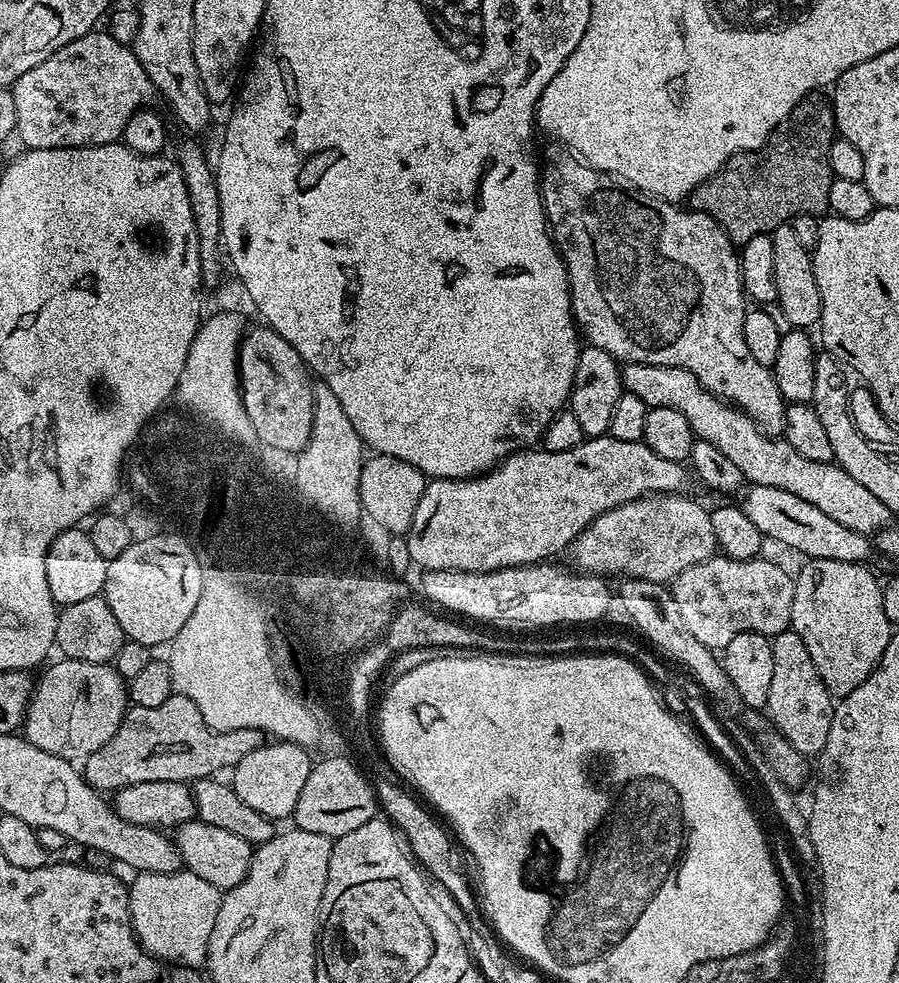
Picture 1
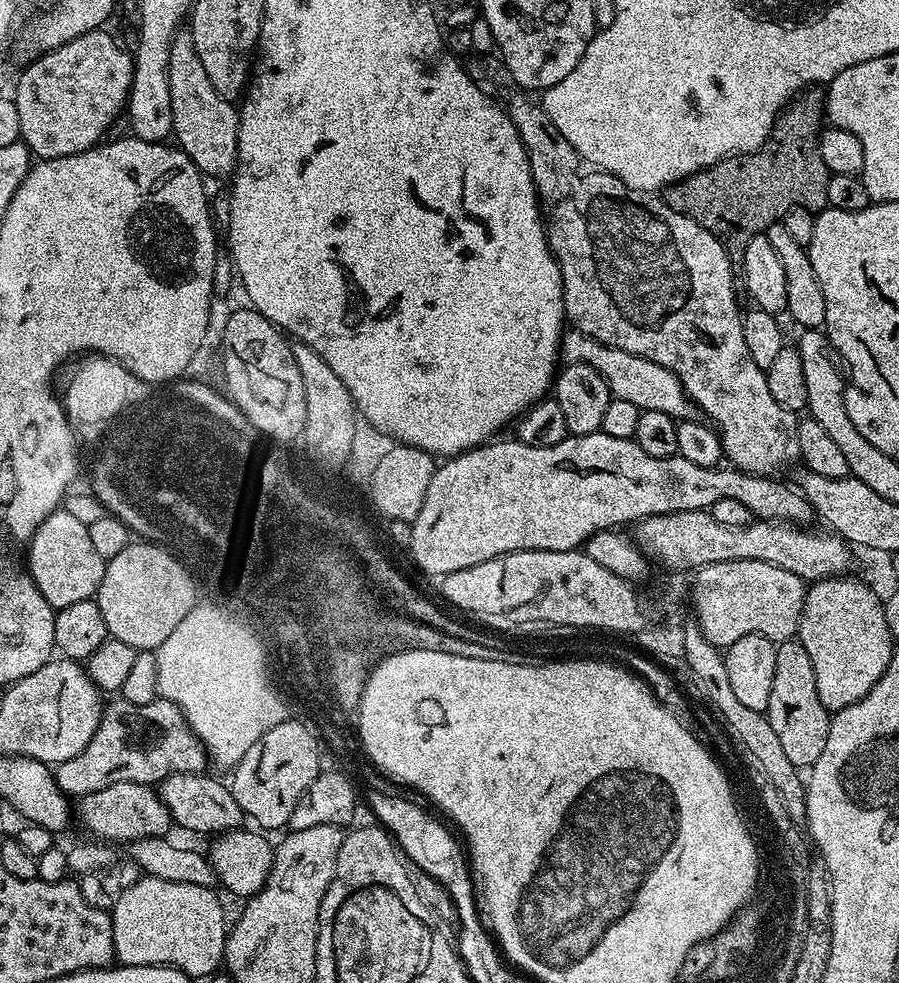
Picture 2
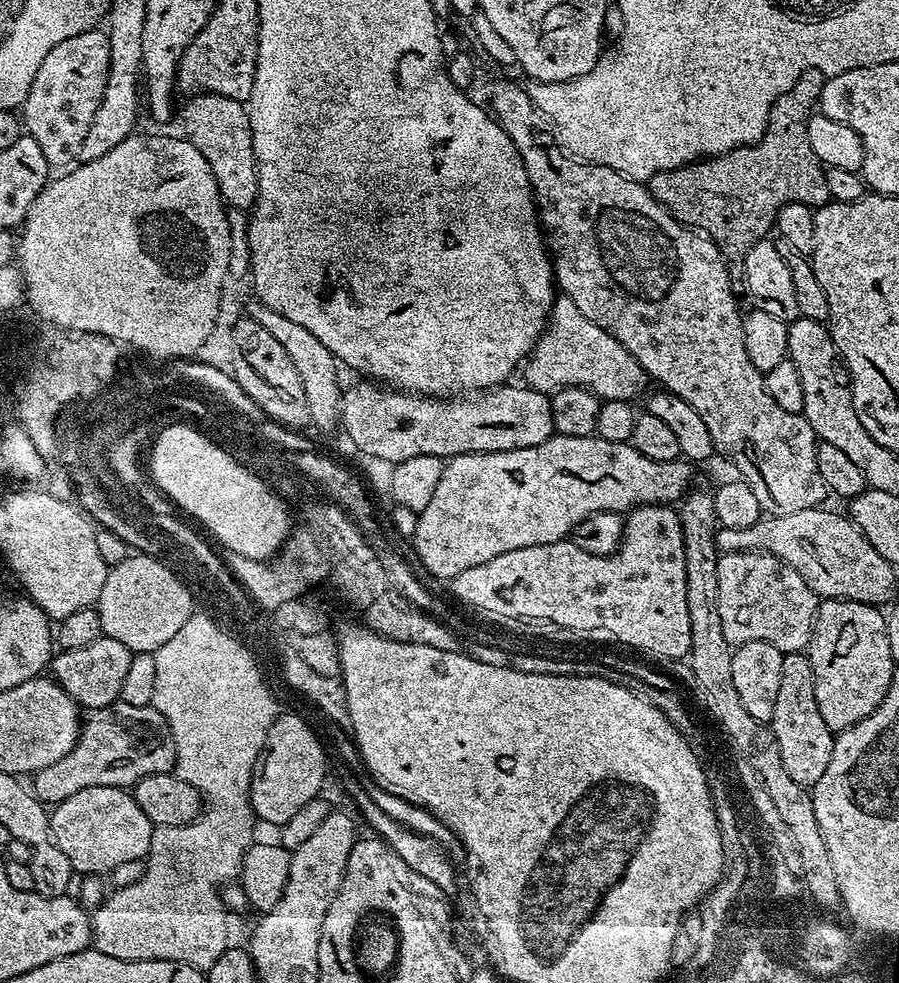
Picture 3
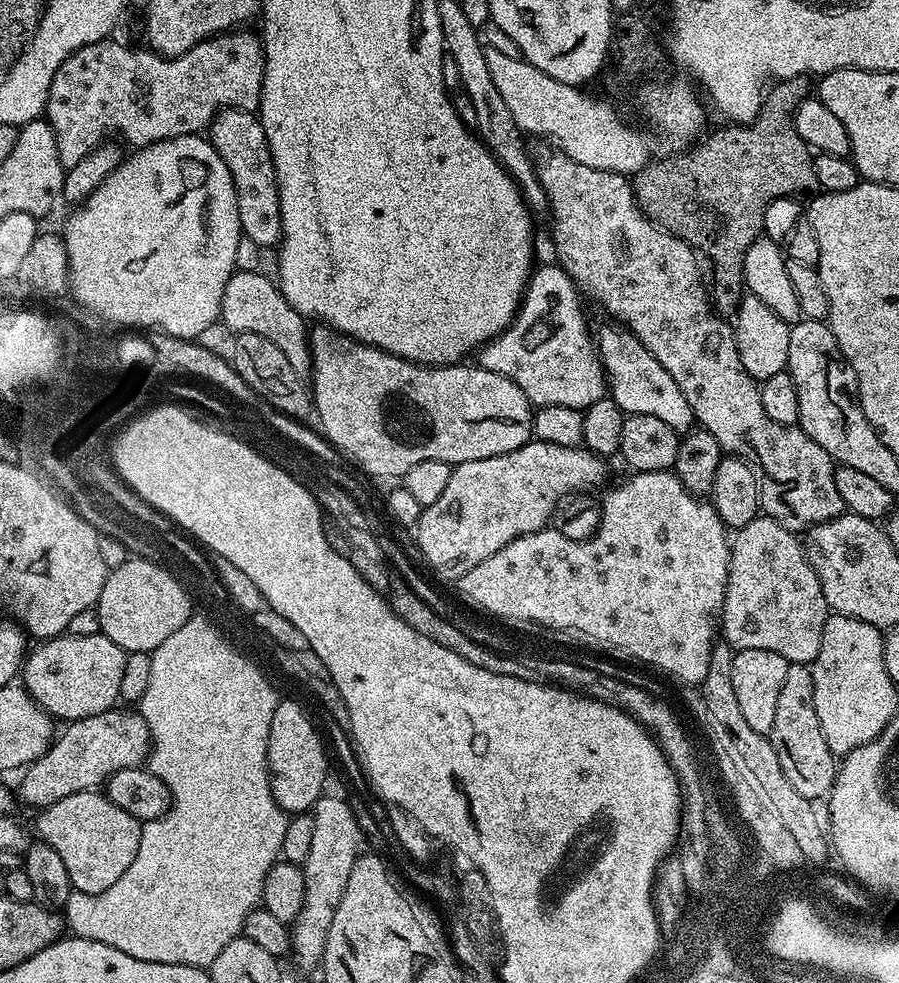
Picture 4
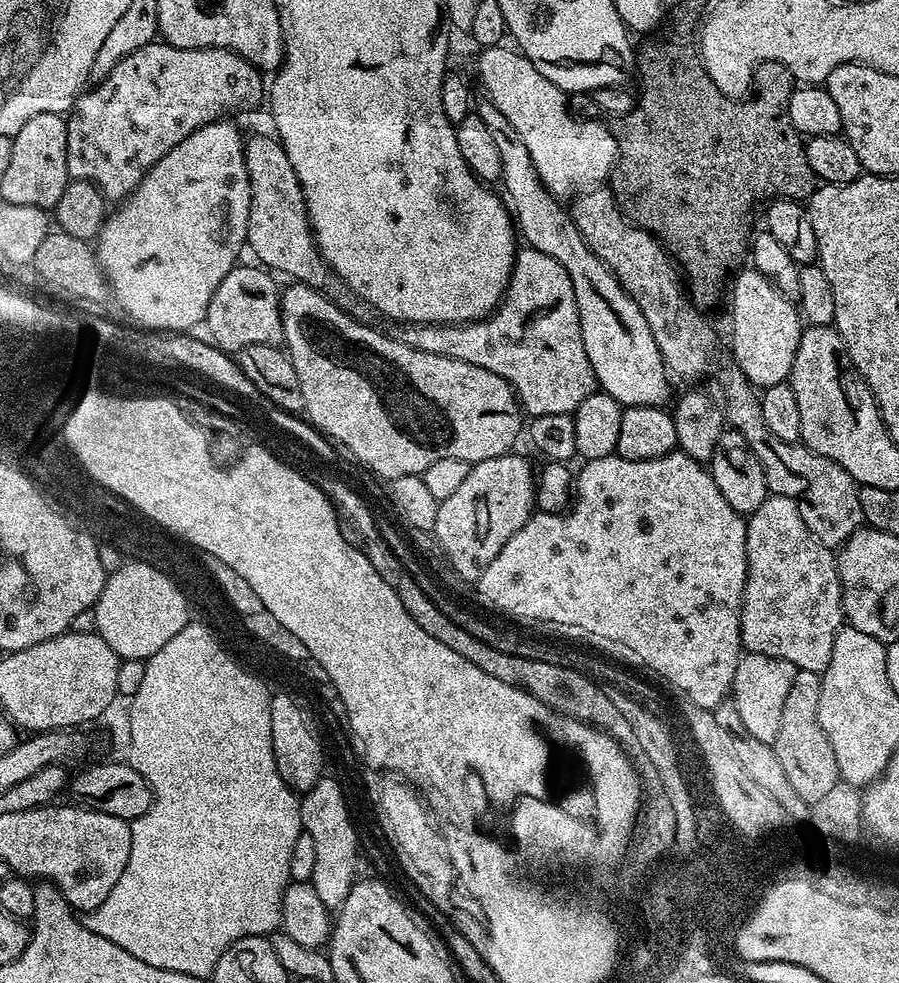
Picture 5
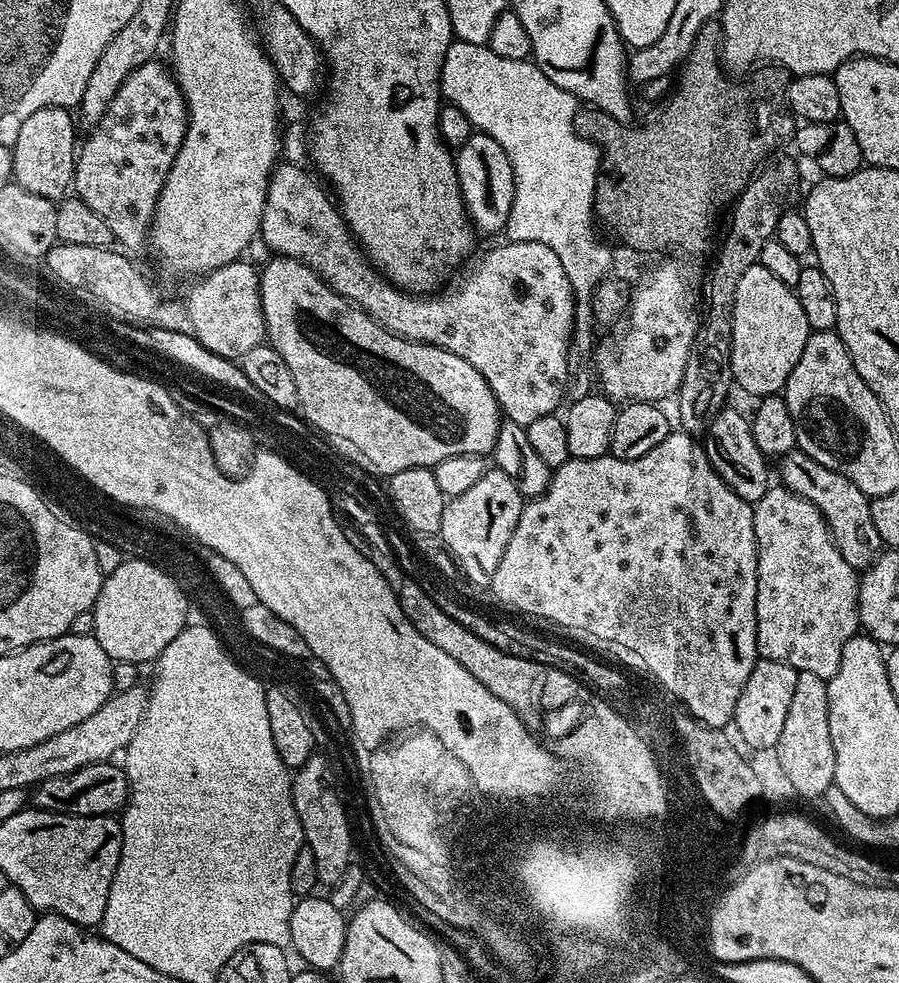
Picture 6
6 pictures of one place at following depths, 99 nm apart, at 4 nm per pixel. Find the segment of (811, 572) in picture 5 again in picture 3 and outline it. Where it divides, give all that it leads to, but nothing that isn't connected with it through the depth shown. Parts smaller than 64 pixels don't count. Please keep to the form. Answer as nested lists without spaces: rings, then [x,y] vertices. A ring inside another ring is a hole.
[[[726,552],[717,559],[718,566],[718,618],[721,619],[722,634],[726,634],[726,642],[730,642],[733,646],[739,646],[746,642],[758,642],[765,640],[770,642],[770,646],[778,646],[778,650],[782,653],[804,652],[810,642],[810,634],[812,633],[812,623],[816,617],[816,609],[818,607],[818,597],[814,590],[810,590],[810,586],[806,586],[806,582],[802,582],[802,574],[798,574],[798,570],[794,570],[785,560],[774,558],[768,552]]]

